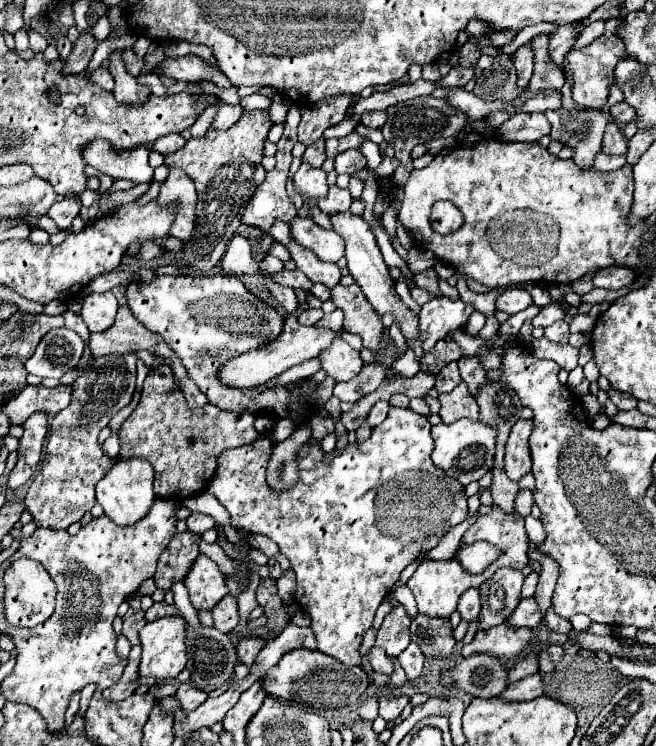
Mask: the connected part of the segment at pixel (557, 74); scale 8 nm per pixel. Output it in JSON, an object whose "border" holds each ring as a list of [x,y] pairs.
{"border":[[[548,33],[536,35],[530,47],[534,51],[534,75],[528,89],[562,89],[564,73],[554,63],[548,63]]]}

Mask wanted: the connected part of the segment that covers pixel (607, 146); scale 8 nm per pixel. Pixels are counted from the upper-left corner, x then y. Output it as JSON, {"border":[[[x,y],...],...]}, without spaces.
{"border":[[[608,123],[602,139],[602,153],[606,155],[624,155],[626,153],[628,139],[622,135],[622,131],[616,127],[616,123]]]}

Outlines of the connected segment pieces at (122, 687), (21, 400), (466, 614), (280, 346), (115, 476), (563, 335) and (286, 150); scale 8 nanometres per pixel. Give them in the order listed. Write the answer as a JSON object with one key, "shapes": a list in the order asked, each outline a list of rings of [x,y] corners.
{"shapes":[[[[134,645],[130,655],[128,655],[128,665],[124,669],[124,675],[119,681],[112,685],[110,689],[104,691],[104,697],[110,701],[122,701],[134,693],[134,689],[139,687],[138,663],[140,663],[140,645]]],[[[28,385],[22,393],[12,397],[8,405],[2,407],[2,413],[10,419],[12,425],[22,425],[34,413],[46,413],[54,417],[58,411],[68,407],[72,399],[72,387],[44,387],[44,385]]],[[[468,589],[458,601],[458,613],[466,621],[474,621],[480,615],[480,591]]],[[[288,315],[286,317],[286,325],[284,325],[284,331],[280,333],[278,339],[274,339],[272,343],[260,347],[260,349],[254,349],[254,351],[248,351],[236,359],[230,359],[228,363],[224,363],[220,367],[220,379],[224,385],[230,385],[230,387],[238,387],[238,389],[246,389],[246,387],[256,387],[256,385],[262,385],[274,377],[278,377],[280,373],[288,371],[290,367],[298,365],[298,363],[304,363],[312,357],[318,357],[320,351],[326,351],[330,345],[332,345],[332,339],[340,337],[340,331],[334,331],[334,329],[326,329],[326,327],[318,327],[318,325],[312,325],[312,327],[302,327],[294,315]]],[[[120,459],[96,485],[96,499],[104,509],[104,515],[110,517],[116,525],[126,527],[132,523],[138,523],[148,515],[156,495],[152,491],[154,481],[154,469],[144,459]]],[[[562,319],[562,321],[556,321],[554,325],[550,325],[550,327],[544,329],[544,337],[546,337],[548,341],[568,343],[568,337],[570,337],[570,333],[568,333],[568,323],[566,323],[564,319]]],[[[292,105],[290,111],[288,111],[288,117],[286,117],[286,123],[284,123],[284,135],[282,135],[282,139],[278,141],[278,151],[276,151],[274,155],[276,167],[274,167],[270,173],[266,173],[264,183],[256,189],[256,193],[254,193],[252,199],[248,201],[248,205],[246,205],[244,213],[242,213],[242,221],[244,221],[244,223],[268,231],[270,225],[272,225],[276,219],[282,219],[282,221],[288,223],[288,221],[296,215],[296,207],[294,207],[292,199],[290,199],[288,193],[286,193],[286,182],[293,160],[292,149],[296,144],[296,127],[298,127],[298,123],[300,123],[300,107],[298,107],[298,105]]]]}

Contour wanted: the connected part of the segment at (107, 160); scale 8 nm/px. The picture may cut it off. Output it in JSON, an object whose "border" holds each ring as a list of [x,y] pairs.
{"border":[[[94,141],[84,147],[84,161],[98,169],[100,173],[110,175],[112,179],[128,179],[132,183],[150,183],[154,169],[148,163],[148,149],[136,147],[132,151],[114,153],[108,141]]]}

